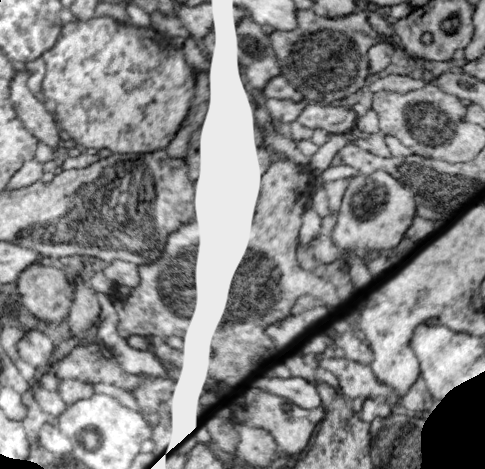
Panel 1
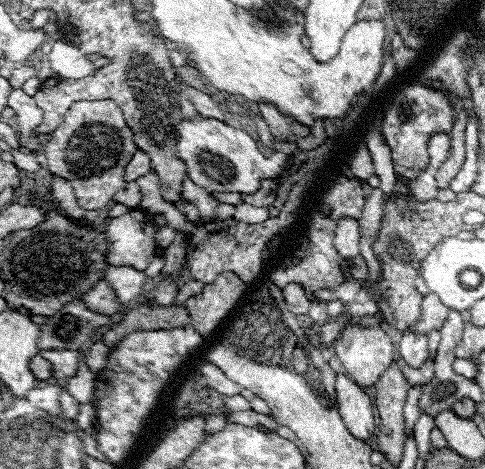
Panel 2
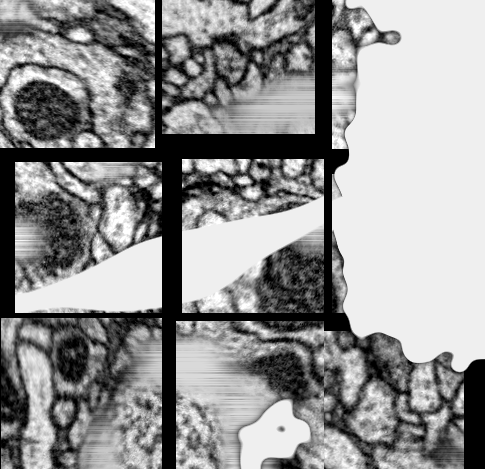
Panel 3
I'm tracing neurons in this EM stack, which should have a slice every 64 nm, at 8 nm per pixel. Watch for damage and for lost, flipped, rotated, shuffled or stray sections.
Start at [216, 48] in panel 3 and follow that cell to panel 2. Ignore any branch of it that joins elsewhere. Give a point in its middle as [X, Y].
[284, 128]

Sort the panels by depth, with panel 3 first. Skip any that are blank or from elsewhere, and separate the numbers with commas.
3, 2, 1

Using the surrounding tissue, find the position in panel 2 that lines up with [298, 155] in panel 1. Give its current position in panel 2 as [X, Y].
[186, 250]

